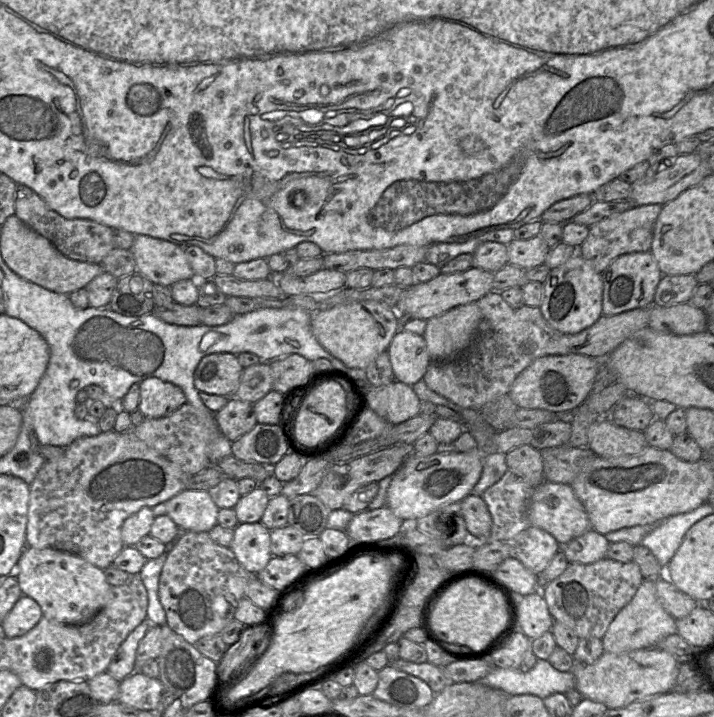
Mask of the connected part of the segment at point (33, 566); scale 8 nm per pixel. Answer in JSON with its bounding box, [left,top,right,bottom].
[13,547,111,624]

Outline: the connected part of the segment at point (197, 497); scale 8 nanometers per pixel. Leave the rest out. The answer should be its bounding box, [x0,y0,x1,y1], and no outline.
[165,490,220,533]

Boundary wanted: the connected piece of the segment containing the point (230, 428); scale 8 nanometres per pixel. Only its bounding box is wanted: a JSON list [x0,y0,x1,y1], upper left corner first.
[214,397,257,442]

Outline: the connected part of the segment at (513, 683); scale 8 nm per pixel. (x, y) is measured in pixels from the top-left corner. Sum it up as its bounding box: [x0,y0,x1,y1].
[476,659,575,700]

